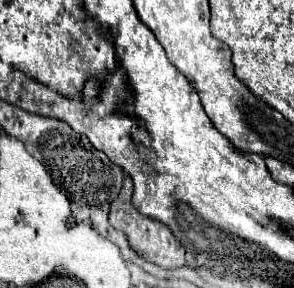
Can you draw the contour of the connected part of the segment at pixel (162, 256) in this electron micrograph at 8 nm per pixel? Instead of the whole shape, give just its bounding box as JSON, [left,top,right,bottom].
[110,174,184,268]

